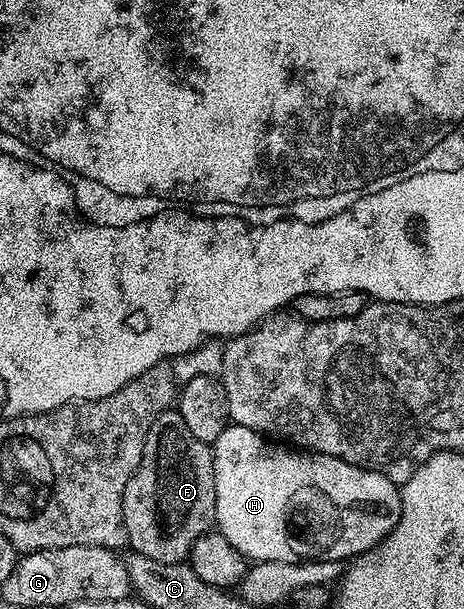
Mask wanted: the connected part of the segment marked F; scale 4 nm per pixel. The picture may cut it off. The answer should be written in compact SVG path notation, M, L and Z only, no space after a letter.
M168 410L163 412L157 418L157 422L153 422L153 426L149 430L149 434L145 438L145 450L141 462L137 466L137 470L129 478L129 482L125 486L125 494L123 495L123 529L127 532L127 543L130 551L140 552L145 558L153 558L162 564L181 564L190 557L191 548L197 542L197 538L201 538L205 533L212 531L215 524L215 453L212 445L201 442L201 438L193 438L189 426L185 426L185 418L181 418L181 414L177 410Z

